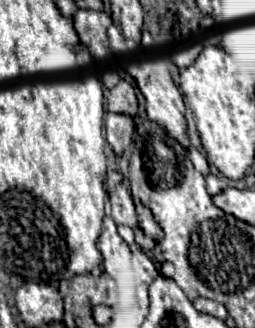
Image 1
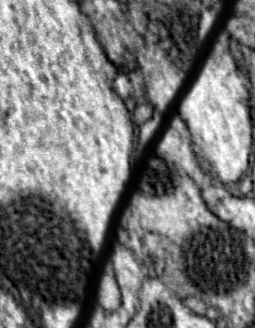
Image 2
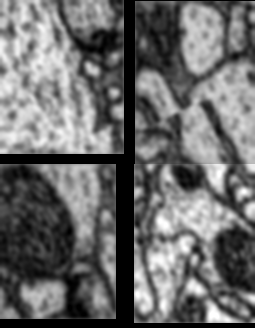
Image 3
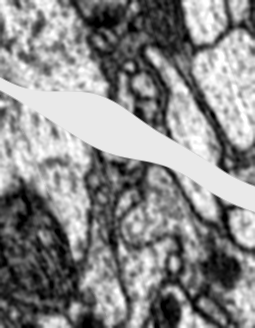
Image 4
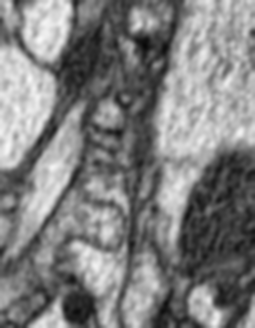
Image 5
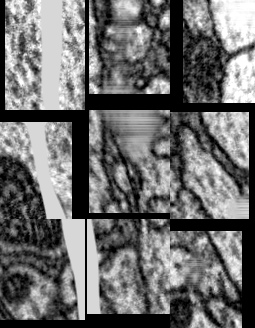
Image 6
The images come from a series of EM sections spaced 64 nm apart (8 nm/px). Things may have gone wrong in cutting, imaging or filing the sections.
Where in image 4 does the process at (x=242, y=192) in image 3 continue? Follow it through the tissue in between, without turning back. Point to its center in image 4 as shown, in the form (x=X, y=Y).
(x=249, y=174)

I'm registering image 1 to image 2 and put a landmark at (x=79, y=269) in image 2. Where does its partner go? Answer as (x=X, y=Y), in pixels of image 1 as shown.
(x=55, y=248)

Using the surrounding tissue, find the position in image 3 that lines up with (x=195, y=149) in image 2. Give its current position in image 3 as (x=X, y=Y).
(x=224, y=154)

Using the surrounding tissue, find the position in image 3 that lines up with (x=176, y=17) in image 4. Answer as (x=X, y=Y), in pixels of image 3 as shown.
(x=174, y=47)

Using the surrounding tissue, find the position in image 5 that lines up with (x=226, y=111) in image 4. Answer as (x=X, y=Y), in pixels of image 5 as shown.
(x=26, y=137)

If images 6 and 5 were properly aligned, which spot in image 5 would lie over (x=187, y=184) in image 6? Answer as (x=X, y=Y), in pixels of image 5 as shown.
(x=68, y=182)

